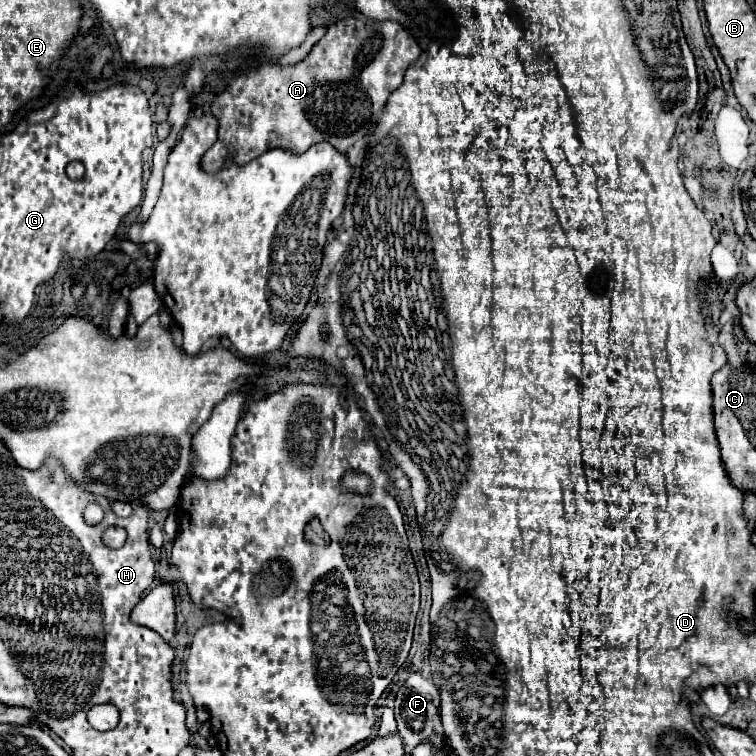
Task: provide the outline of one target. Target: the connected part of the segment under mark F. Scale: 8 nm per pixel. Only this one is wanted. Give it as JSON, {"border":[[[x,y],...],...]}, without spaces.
{"border":[[[412,673],[404,685],[400,687],[400,691],[396,693],[396,721],[398,721],[398,733],[404,739],[406,749],[412,749],[418,741],[428,739],[434,741],[434,745],[442,745],[444,739],[444,731],[442,731],[442,721],[440,721],[440,691],[434,685],[434,681],[430,677],[424,677],[422,673]]]}

